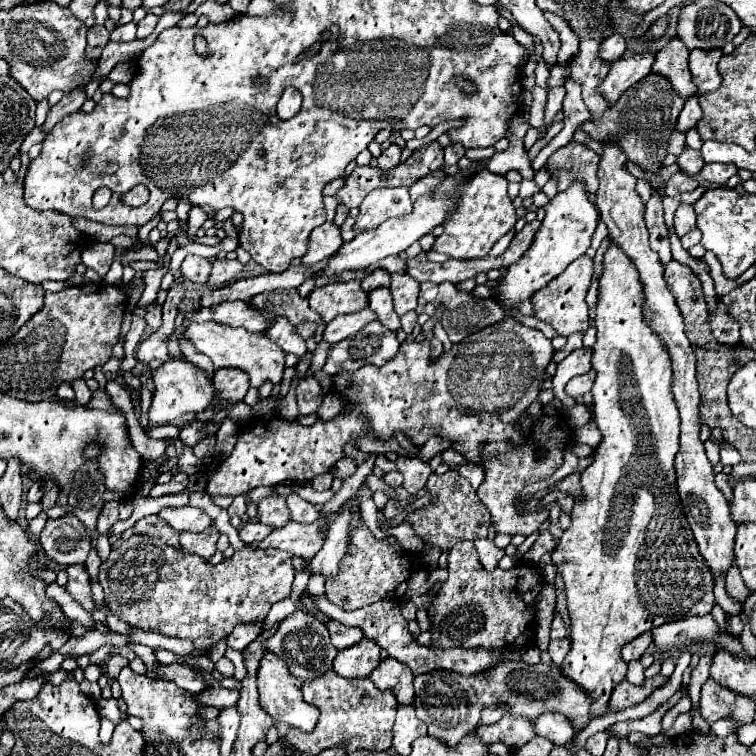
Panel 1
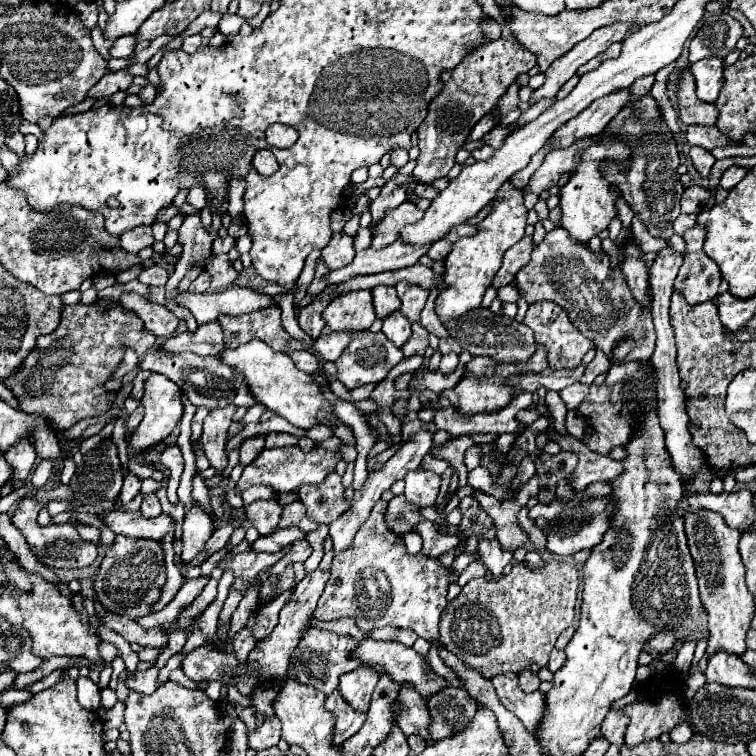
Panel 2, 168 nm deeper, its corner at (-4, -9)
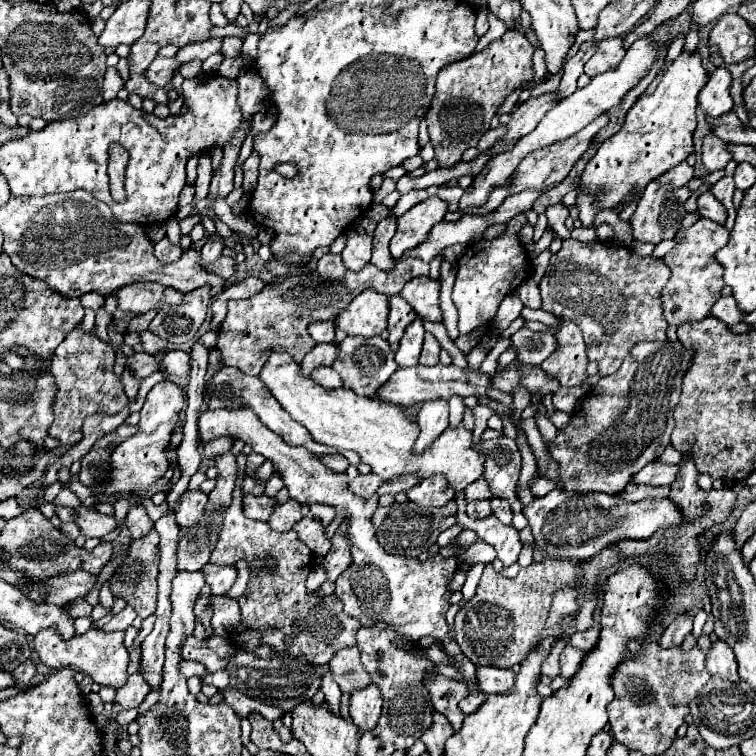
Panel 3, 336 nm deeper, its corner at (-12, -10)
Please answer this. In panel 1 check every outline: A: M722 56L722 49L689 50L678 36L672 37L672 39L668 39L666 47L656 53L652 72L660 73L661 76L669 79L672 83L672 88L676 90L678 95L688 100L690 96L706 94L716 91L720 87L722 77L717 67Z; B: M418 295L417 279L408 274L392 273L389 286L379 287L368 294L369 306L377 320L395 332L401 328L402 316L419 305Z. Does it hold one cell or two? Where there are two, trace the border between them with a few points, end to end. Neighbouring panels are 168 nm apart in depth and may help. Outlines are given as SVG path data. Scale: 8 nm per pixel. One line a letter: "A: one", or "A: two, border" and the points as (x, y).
A: two, border (690, 50), (687, 64), (697, 95)
B: two, border (389, 286), (392, 308), (401, 317)

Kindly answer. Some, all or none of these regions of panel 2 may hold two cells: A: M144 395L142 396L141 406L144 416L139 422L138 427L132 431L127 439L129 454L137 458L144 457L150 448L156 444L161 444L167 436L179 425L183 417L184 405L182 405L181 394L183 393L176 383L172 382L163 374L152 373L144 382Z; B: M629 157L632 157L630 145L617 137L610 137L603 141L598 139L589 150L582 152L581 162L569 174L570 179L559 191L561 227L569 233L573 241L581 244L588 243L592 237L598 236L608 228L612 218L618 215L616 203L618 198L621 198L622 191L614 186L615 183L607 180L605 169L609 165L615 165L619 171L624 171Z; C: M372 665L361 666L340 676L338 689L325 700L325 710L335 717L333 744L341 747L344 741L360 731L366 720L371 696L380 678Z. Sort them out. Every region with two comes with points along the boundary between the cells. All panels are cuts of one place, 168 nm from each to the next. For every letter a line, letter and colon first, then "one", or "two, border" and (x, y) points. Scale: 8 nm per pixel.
A: one
B: one
C: two, border (338, 689), (343, 699), (352, 708), (365, 713)

